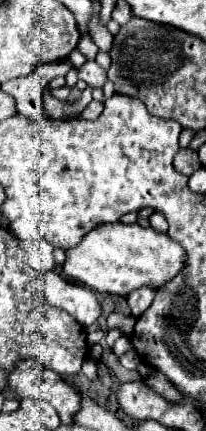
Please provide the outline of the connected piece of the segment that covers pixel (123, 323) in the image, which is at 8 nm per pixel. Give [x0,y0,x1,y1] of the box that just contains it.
[107,312,137,337]

